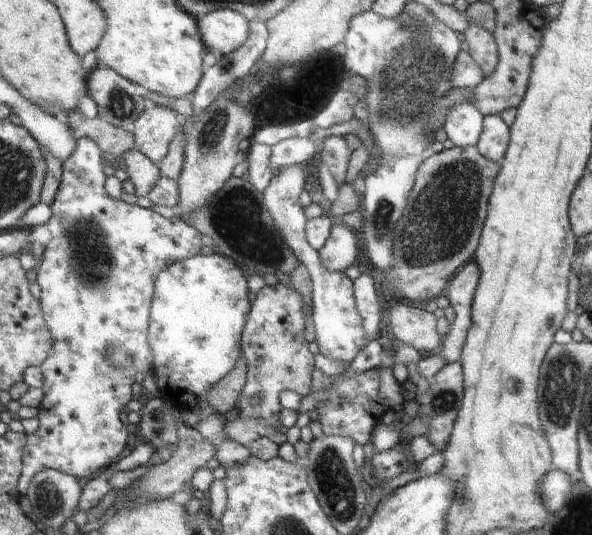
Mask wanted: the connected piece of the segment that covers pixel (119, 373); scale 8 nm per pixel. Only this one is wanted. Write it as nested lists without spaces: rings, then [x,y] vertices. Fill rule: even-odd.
[[[81,138],[78,141],[77,152],[73,154],[72,158],[64,162],[64,178],[61,184],[60,192],[57,201],[52,205],[53,208],[53,220],[49,222],[48,228],[52,234],[52,240],[48,246],[41,249],[39,255],[39,268],[38,268],[38,283],[42,288],[42,304],[44,314],[46,315],[47,323],[55,336],[56,347],[51,354],[51,358],[47,360],[47,363],[42,367],[43,373],[46,377],[46,384],[44,387],[44,393],[47,395],[47,400],[43,401],[39,406],[40,409],[40,422],[42,424],[39,432],[30,435],[30,441],[26,447],[26,454],[23,456],[23,477],[19,484],[19,490],[22,495],[28,495],[31,489],[31,484],[35,481],[35,476],[41,472],[51,468],[65,472],[66,474],[74,475],[75,478],[86,481],[98,477],[101,473],[109,470],[115,463],[115,460],[125,452],[125,448],[129,446],[131,439],[130,429],[123,424],[123,418],[121,413],[123,408],[127,408],[127,404],[137,398],[133,394],[133,386],[137,383],[137,378],[140,376],[146,376],[151,370],[155,368],[155,350],[151,346],[150,332],[151,332],[151,318],[152,318],[152,306],[154,305],[154,299],[156,296],[156,283],[159,274],[163,270],[167,270],[171,266],[173,259],[183,260],[189,259],[195,256],[199,256],[202,245],[202,234],[199,234],[197,228],[189,226],[179,215],[171,218],[167,218],[165,213],[160,209],[143,208],[136,204],[127,204],[121,199],[113,198],[107,193],[107,174],[105,174],[105,167],[103,156],[103,148],[99,145],[99,142],[95,138]],[[109,348],[123,348],[133,358],[133,366],[131,368],[117,368],[109,362],[107,358],[107,350]]]

